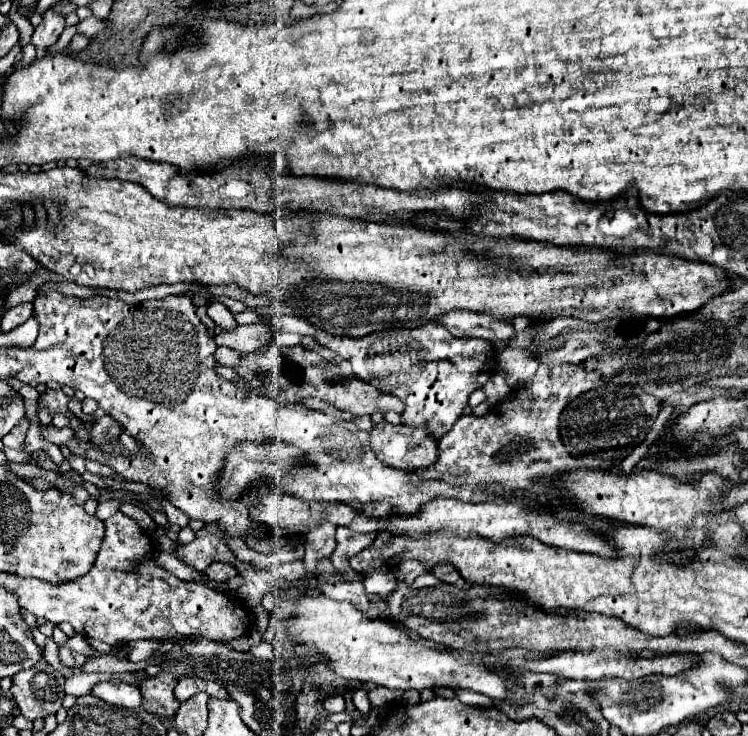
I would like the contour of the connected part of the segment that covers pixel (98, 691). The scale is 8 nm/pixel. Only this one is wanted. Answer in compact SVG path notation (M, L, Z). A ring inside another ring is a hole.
M111 679L105 683L97 683L91 689L91 693L111 705L117 705L117 707L127 707L127 709L143 707L143 695L141 695L139 687L125 683L125 681Z

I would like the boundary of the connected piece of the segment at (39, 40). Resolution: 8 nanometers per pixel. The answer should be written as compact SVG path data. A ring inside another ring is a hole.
M49 7L43 13L43 21L35 27L31 43L35 43L35 47L39 51L43 51L45 47L51 47L59 39L59 35L63 33L65 27L67 27L65 25L65 17L55 7Z

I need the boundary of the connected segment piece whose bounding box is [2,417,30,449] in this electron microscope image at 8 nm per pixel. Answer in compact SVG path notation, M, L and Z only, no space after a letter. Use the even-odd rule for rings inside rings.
M24 417L19 425L16 425L7 435L2 438L3 444L9 448L21 449L25 435L30 428L30 421Z

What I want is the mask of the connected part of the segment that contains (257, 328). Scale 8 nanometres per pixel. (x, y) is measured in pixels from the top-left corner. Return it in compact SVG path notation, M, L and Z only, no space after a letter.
M265 323L237 325L233 331L221 331L215 335L215 343L247 355L269 343L269 329Z

